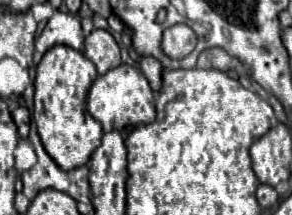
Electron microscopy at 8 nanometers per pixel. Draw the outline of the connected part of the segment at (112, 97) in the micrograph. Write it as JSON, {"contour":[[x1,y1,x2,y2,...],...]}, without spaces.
{"contour":[[121,64,93,82,87,94,87,110,103,126,103,132,121,130,125,126,139,126,139,124,153,122,155,120,155,96,147,78,139,72,137,66]]}

